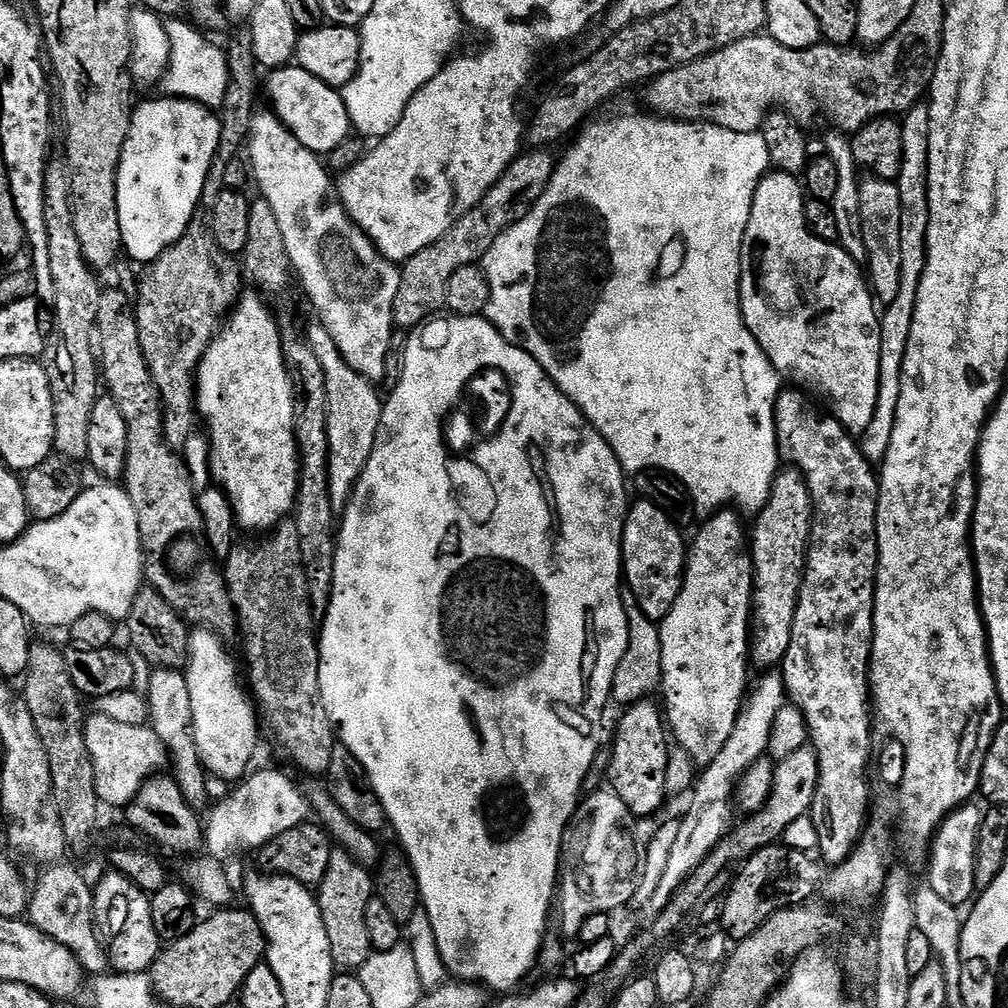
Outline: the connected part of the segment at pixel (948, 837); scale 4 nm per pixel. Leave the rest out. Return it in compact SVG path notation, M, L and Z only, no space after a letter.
M969 802L960 808L955 808L940 823L933 835L930 855L927 857L929 860L926 884L927 887L934 890L934 894L938 894L945 902L963 906L964 903L967 905L977 895L978 889L974 882L974 862L976 861L978 830L982 826L983 817L981 805Z

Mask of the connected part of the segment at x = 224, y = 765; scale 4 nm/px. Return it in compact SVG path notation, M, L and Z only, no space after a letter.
M197 627L189 638L186 675L190 686L192 737L200 755L200 763L213 777L216 775L220 780L236 782L253 767L252 759L260 744L261 725L249 695L240 689L236 664L224 649L224 644L225 641L215 632Z

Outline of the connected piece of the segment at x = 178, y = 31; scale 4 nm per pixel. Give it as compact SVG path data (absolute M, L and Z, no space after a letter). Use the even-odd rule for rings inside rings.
M168 18L164 20L166 38L169 39L170 58L168 69L158 85L165 97L174 100L192 100L203 108L219 110L226 99L228 82L227 58L225 49L219 44L211 44L198 28L187 19Z

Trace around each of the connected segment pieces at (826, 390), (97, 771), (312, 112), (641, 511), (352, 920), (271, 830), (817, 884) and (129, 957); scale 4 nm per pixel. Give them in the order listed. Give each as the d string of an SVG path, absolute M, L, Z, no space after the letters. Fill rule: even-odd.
M772 170L760 179L752 199L750 222L746 222L746 234L742 238L742 318L758 346L762 346L768 361L785 381L793 380L796 383L793 385L802 386L803 391L819 401L847 432L859 434L870 426L878 402L882 354L878 304L861 265L856 264L839 243L819 240L806 226L805 199L805 189L795 175Z
M92 714L85 719L84 733L86 750L90 750L94 762L94 786L101 805L109 804L117 810L127 808L149 776L163 773L169 767L168 748L151 726L125 726L114 722L114 718Z
M299 66L277 68L268 80L268 96L272 99L271 111L275 112L280 123L290 129L311 152L325 154L332 152L353 131L344 97L337 89L326 82L314 78Z
M640 498L629 507L628 517L624 523L624 563L622 576L626 587L638 598L638 606L642 606L642 614L654 621L662 621L668 617L674 602L678 598L681 586L684 585L684 569L686 567L686 540L683 540L681 529L677 528L670 517L658 506Z
M333 850L326 878L318 886L322 922L326 922L326 938L330 938L332 963L340 970L359 970L374 952L366 928L366 906L374 897L374 876L349 852Z
M264 768L261 772L255 772L243 782L237 783L233 787L237 788L225 800L218 801L216 805L213 803L207 809L208 820L206 816L204 824L207 855L225 858L224 856L232 856L243 848L265 848L271 840L278 838L278 834L286 834L286 830L294 830L294 826L309 819L308 797L286 773L279 772L276 768Z
M783 843L769 844L760 848L753 856L748 857L739 865L736 877L724 896L724 904L719 905L721 928L732 942L750 938L758 926L765 924L775 912L784 908L804 906L809 903L812 895L822 888L822 864L815 855L799 852L793 848L785 848Z
M108 870L108 873L101 878L100 881L95 881L94 891L92 893L92 912L96 915L96 931L100 933L100 939L104 941L104 949L108 952L108 963L117 973L129 976L130 974L138 974L139 972L148 972L162 951L162 942L158 938L158 930L154 930L154 917L150 915L150 906L152 905L149 893L138 890L138 886L134 886L134 882L130 882L130 878L126 878L121 872Z

